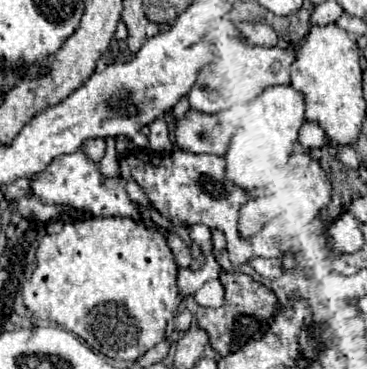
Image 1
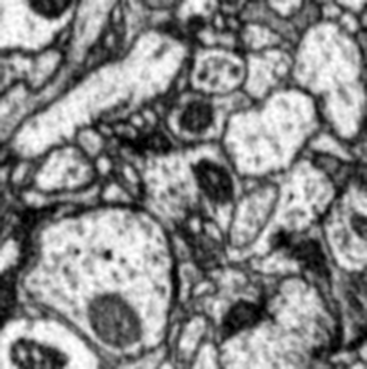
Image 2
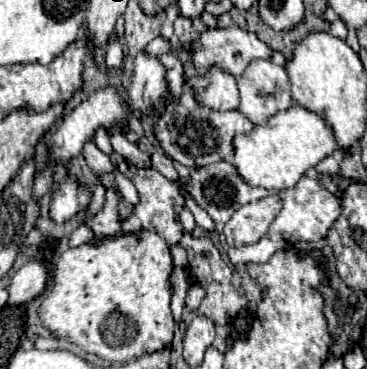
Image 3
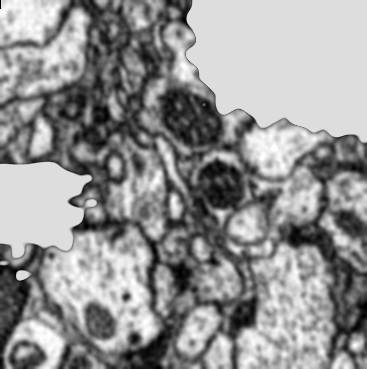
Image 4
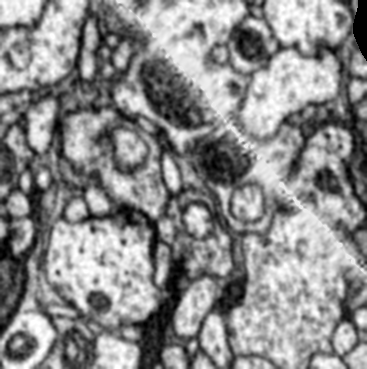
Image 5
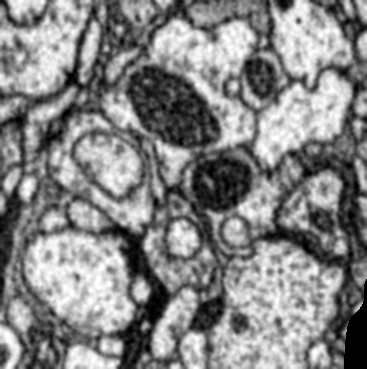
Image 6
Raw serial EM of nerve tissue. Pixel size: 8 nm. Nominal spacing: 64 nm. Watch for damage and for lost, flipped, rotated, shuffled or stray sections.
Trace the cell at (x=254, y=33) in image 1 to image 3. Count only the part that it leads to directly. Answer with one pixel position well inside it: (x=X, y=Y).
(x=231, y=49)

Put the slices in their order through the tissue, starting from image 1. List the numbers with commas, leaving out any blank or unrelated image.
1, 2, 3, 4, 5, 6

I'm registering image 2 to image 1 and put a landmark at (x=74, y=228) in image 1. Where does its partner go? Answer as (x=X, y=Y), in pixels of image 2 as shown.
(x=69, y=217)

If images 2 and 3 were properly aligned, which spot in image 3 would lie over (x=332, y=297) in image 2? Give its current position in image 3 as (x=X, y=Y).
(x=324, y=315)

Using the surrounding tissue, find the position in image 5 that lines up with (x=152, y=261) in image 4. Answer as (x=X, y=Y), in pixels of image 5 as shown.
(x=155, y=238)

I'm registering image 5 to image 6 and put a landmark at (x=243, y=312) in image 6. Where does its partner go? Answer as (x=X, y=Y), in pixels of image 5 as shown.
(x=264, y=288)

